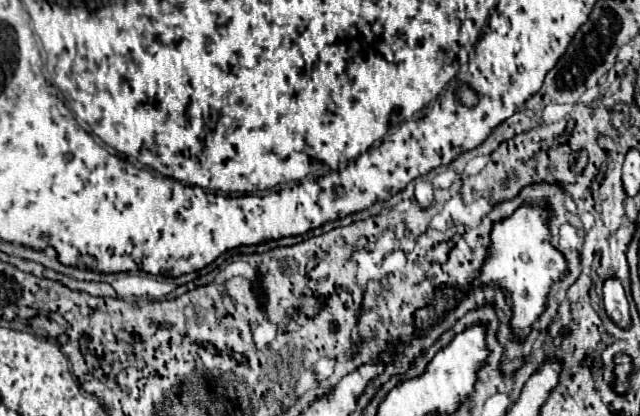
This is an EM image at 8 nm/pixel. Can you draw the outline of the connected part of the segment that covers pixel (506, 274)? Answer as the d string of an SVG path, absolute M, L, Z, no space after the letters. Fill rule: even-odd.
M523 206L515 210L515 214L503 222L493 224L489 258L481 268L481 274L475 284L499 284L509 290L511 306L513 306L513 318L511 326L517 328L519 336L525 338L529 332L529 326L541 316L547 302L547 290L551 284L565 276L565 260L563 254L557 252L549 244L549 228L547 228L549 212L541 206ZM527 254L531 260L523 262L519 256Z

